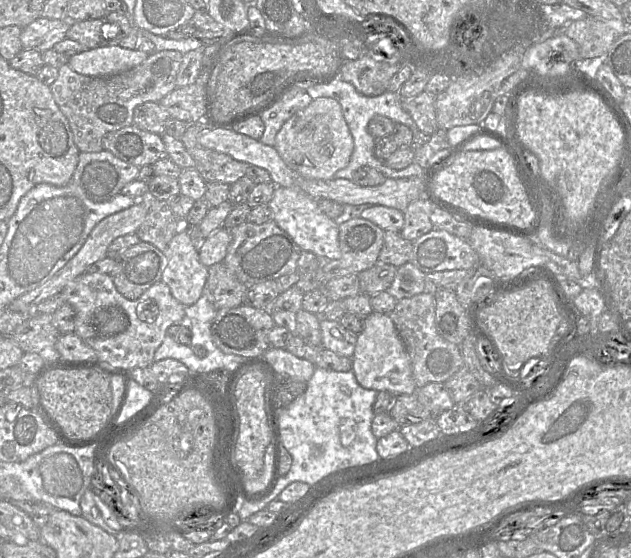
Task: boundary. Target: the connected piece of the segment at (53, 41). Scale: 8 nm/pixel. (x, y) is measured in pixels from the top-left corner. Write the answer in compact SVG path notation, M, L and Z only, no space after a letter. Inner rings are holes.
M39 17L22 29L21 44L23 49L33 49L43 53L52 49L66 38L71 22L69 20Z

